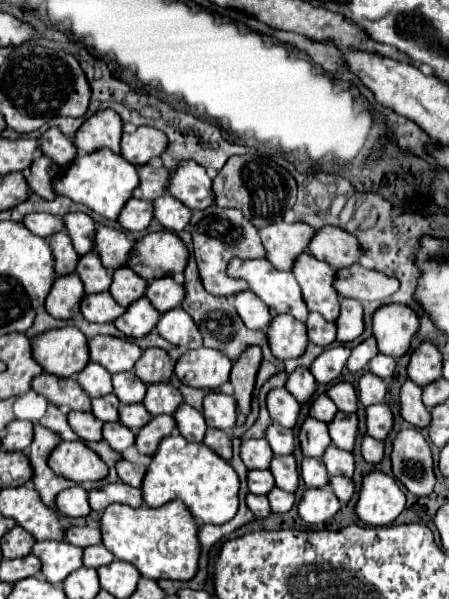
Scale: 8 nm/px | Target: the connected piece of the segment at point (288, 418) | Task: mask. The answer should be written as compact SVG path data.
M276 388L268 394L268 412L272 420L284 428L294 428L300 414L300 404L286 388Z

